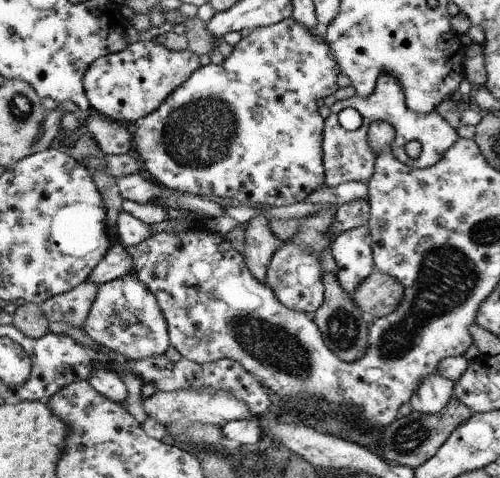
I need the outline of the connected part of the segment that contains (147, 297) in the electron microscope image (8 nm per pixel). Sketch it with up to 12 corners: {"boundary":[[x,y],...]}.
{"boundary":[[133,271],[98,286],[82,330],[116,359],[170,345]]}

